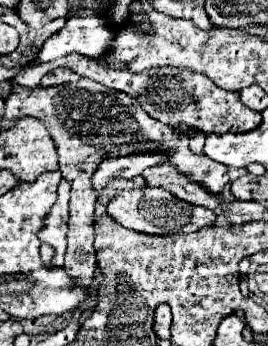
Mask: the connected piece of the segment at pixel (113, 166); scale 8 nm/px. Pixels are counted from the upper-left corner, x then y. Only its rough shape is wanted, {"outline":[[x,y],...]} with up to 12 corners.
{"outline":[[162,152],[106,158],[92,176],[98,190],[108,178],[134,178],[168,162]]}

